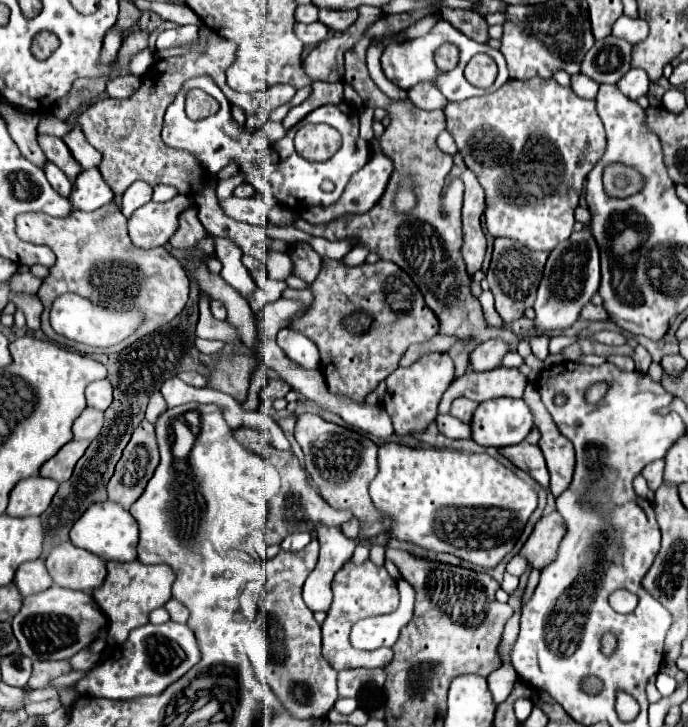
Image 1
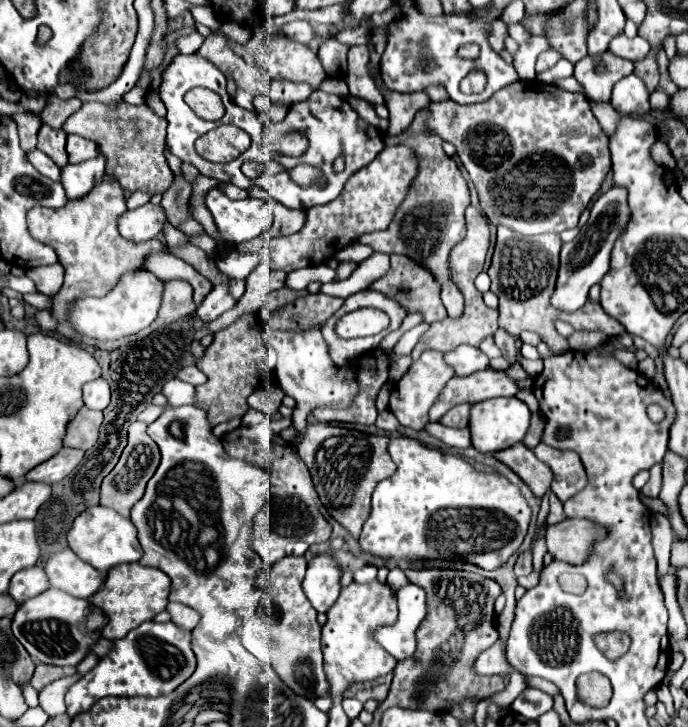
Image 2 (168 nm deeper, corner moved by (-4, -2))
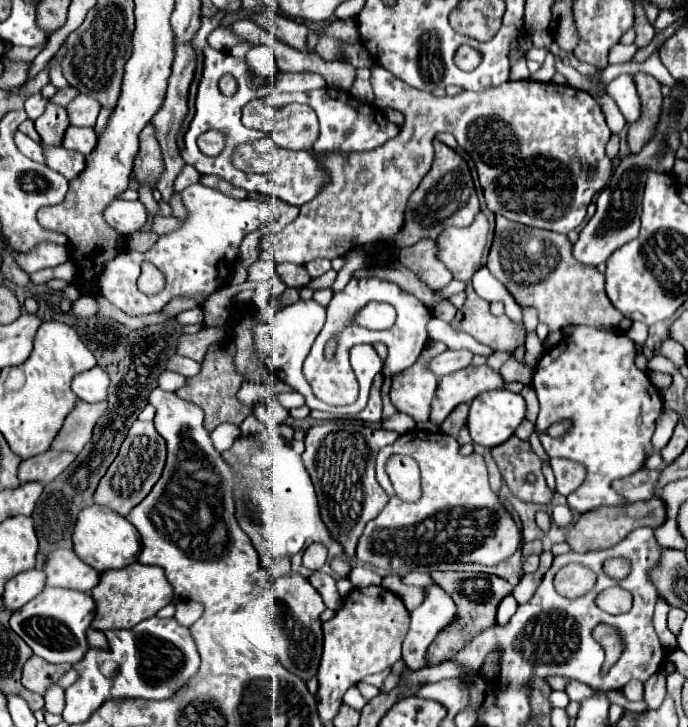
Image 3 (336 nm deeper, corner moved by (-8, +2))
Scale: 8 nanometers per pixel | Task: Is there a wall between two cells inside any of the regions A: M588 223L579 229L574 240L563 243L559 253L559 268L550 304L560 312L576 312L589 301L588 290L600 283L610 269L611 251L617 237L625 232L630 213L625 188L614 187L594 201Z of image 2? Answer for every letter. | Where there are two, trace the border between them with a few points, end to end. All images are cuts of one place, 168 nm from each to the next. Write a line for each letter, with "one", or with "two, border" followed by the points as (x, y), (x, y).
A: one

